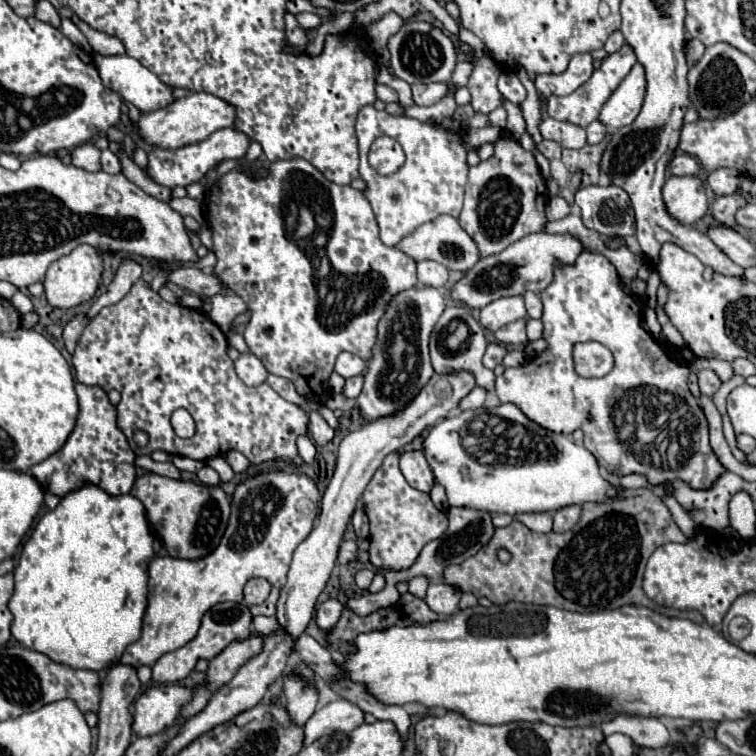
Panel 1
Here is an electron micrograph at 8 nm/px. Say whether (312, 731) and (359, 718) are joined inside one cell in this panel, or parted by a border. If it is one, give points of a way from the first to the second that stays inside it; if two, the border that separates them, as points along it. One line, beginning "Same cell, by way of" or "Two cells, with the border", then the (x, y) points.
Same cell, by way of (335, 723)

